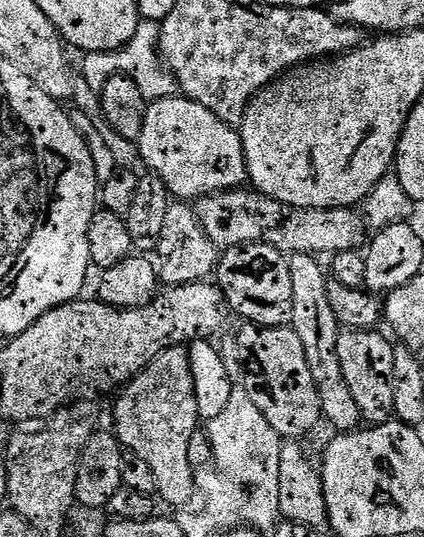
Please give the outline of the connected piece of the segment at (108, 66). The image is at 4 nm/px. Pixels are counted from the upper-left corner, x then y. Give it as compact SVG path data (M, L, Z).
M157 20L139 21L136 34L122 49L112 52L89 52L83 55L82 72L80 78L87 82L88 88L94 92L101 92L109 78L122 75L132 78L139 86L146 100L159 100L162 97L177 95L179 91L175 76L162 61L159 46L159 30L161 23Z

